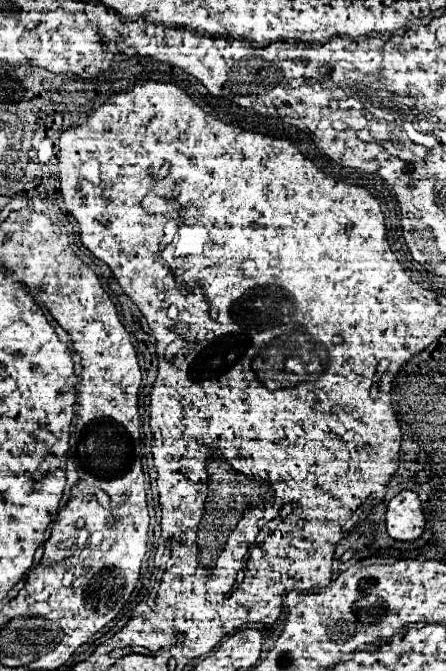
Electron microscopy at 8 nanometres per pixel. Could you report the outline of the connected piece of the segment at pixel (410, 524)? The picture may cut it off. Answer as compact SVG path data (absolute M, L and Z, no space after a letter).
M403 489L387 505L387 533L397 541L413 541L423 533L425 517L415 491Z

